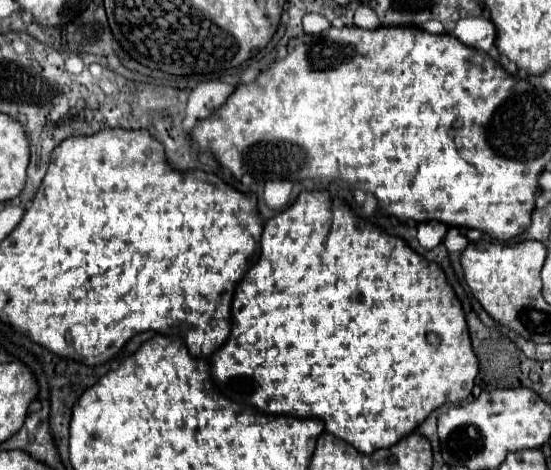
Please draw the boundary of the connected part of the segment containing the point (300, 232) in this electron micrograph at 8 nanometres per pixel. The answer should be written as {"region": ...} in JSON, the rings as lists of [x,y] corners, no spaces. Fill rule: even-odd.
{"region":[[[301,191],[299,197],[277,213],[273,219],[265,221],[263,229],[263,251],[259,261],[245,273],[233,301],[233,329],[227,343],[217,349],[211,355],[211,375],[215,385],[237,403],[249,403],[257,407],[263,413],[275,413],[275,415],[293,415],[293,417],[319,417],[325,423],[325,431],[333,433],[335,437],[351,443],[361,453],[373,453],[375,449],[389,447],[397,443],[401,437],[413,433],[437,407],[443,403],[457,403],[471,395],[473,381],[477,377],[477,357],[471,349],[469,329],[465,321],[465,313],[461,309],[461,301],[457,299],[453,287],[447,283],[443,269],[427,261],[425,257],[417,255],[405,239],[387,235],[377,225],[359,219],[351,207],[335,197],[331,199],[329,193],[323,191]],[[429,333],[435,333],[439,337],[435,345],[427,339]]]}

